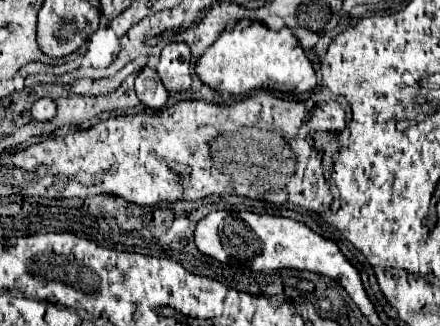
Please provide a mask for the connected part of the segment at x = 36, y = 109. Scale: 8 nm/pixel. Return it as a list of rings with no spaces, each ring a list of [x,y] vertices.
[[[37,99],[31,107],[31,115],[37,121],[49,121],[55,117],[55,113],[57,113],[57,107],[55,107],[53,99]]]

